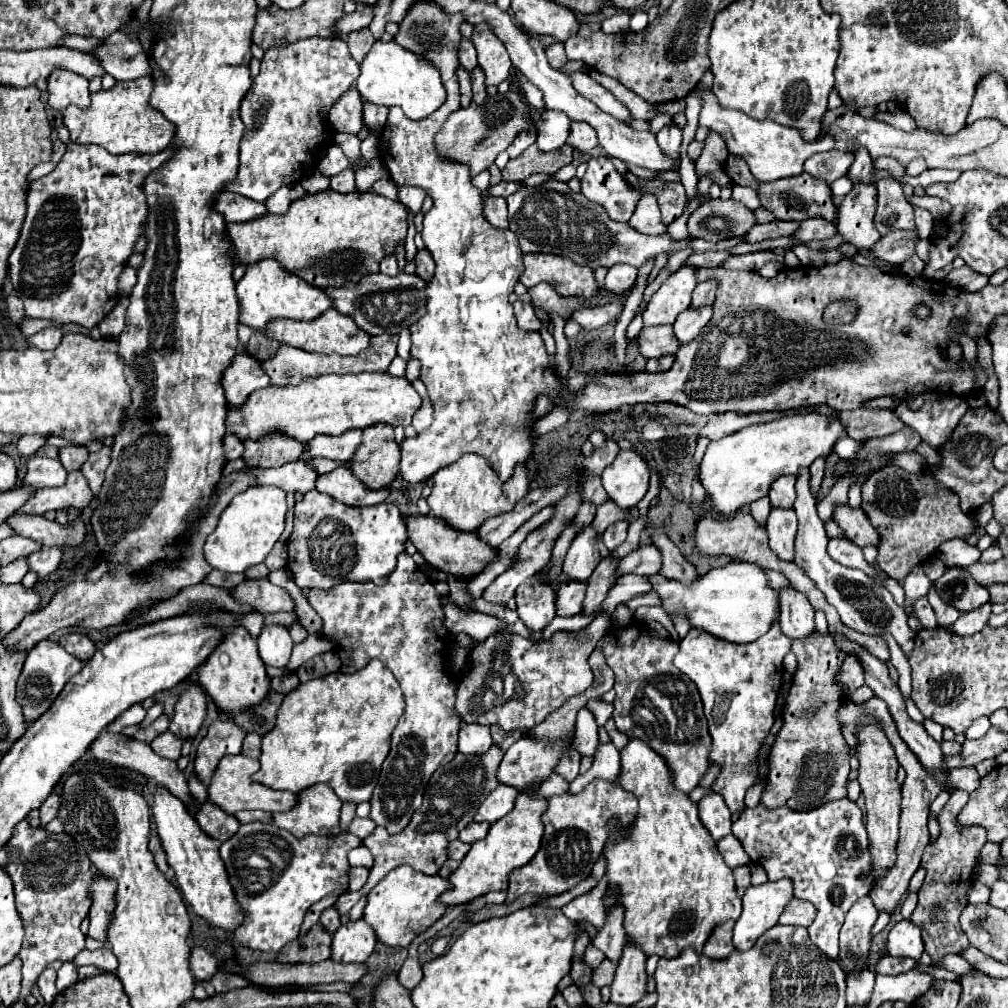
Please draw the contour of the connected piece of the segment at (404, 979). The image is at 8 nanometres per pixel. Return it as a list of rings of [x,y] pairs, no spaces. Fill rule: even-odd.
[[[414,949],[412,959],[410,959],[410,955],[408,955],[408,959],[404,961],[404,965],[402,965],[398,973],[398,981],[400,981],[406,989],[412,991],[412,989],[422,981],[422,977],[422,965],[420,965],[420,961],[418,961],[418,951]]]

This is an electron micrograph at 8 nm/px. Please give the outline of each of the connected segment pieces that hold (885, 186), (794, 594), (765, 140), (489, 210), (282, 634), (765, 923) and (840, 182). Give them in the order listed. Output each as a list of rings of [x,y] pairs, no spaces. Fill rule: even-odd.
[[[882,179],[878,185],[878,211],[874,225],[880,235],[896,229],[914,229],[914,209],[902,193],[902,185],[896,179]]]
[[[782,589],[780,629],[790,639],[806,639],[816,631],[814,607],[804,593],[796,589]]]
[[[702,83],[694,89],[694,93],[698,93],[700,99],[702,99],[702,111],[700,111],[698,119],[699,125],[716,131],[726,141],[728,151],[736,157],[742,157],[748,163],[752,175],[758,181],[776,181],[776,179],[768,179],[768,177],[784,179],[784,177],[800,175],[804,161],[808,157],[812,157],[814,153],[834,149],[834,141],[831,136],[818,139],[814,143],[806,143],[806,141],[802,141],[802,137],[798,137],[798,133],[794,129],[778,125],[776,121],[768,121],[768,119],[756,121],[742,111],[726,109],[718,103],[718,99],[710,91],[710,87],[706,87]]]
[[[484,197],[484,207],[482,213],[486,217],[486,221],[494,227],[500,229],[508,229],[508,211],[506,211],[506,199],[502,197]]]
[[[270,625],[270,627],[262,627],[258,641],[258,653],[260,659],[268,665],[268,667],[278,667],[284,669],[290,661],[290,651],[294,647],[290,633],[284,625]]]
[[[786,879],[774,883],[768,881],[764,885],[752,885],[746,889],[742,897],[742,915],[734,925],[732,937],[732,943],[738,951],[750,949],[764,931],[778,923],[786,903],[794,897],[792,889],[794,885],[790,885]]]
[[[840,177],[830,185],[830,189],[832,189],[832,195],[834,195],[834,205],[838,207],[842,203],[842,199],[846,197],[846,193],[852,189],[852,181],[848,177]]]

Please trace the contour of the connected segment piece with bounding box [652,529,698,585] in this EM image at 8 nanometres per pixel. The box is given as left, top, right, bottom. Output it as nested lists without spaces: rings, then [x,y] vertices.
[[[652,529],[652,543],[658,545],[658,549],[662,551],[662,569],[660,573],[666,579],[674,579],[680,581],[684,585],[690,585],[698,573],[694,569],[694,565],[680,553],[680,549],[662,533],[662,529]]]

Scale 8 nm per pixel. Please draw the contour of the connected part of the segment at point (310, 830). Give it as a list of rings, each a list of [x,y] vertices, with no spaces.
[[[314,785],[298,793],[298,809],[276,813],[274,823],[296,837],[304,835],[338,835],[342,801],[328,785]]]

